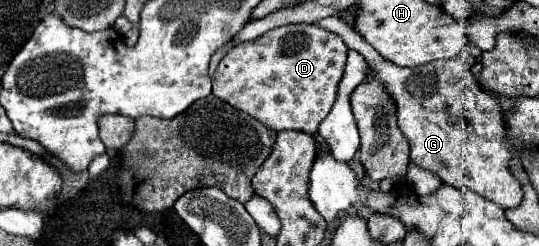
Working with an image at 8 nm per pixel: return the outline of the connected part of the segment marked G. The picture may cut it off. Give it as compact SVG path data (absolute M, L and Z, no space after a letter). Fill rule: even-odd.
M327 17L317 25L337 33L349 49L359 51L367 59L375 79L397 105L397 123L411 145L411 161L417 167L439 175L445 185L473 191L503 209L517 207L523 201L521 183L509 169L513 149L507 143L501 105L495 97L485 93L473 77L471 67L475 65L475 57L457 55L421 67L397 67L365 43L345 19Z

